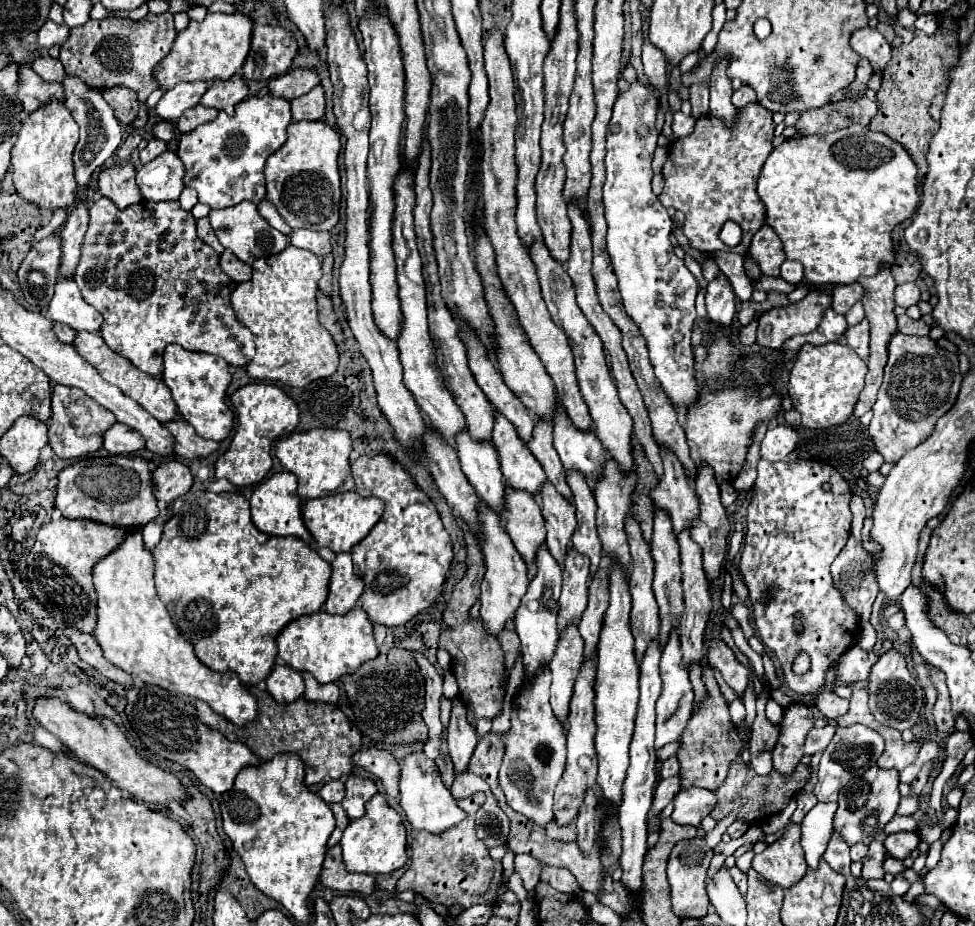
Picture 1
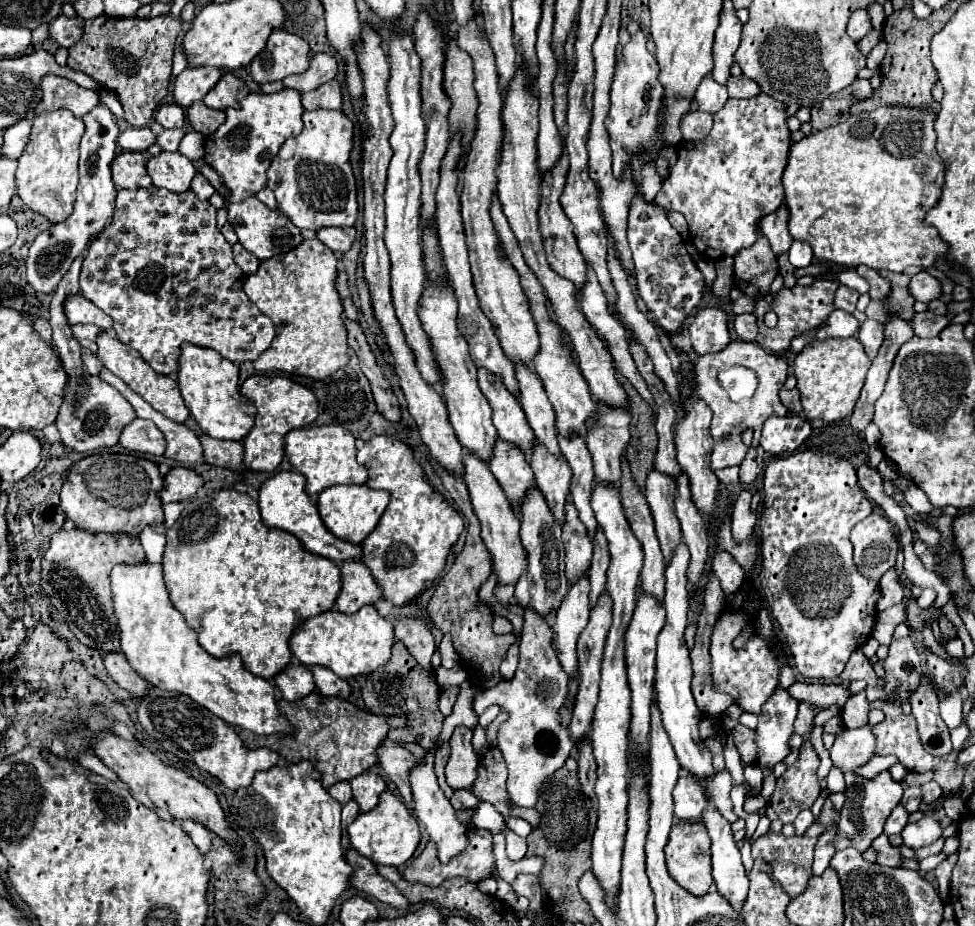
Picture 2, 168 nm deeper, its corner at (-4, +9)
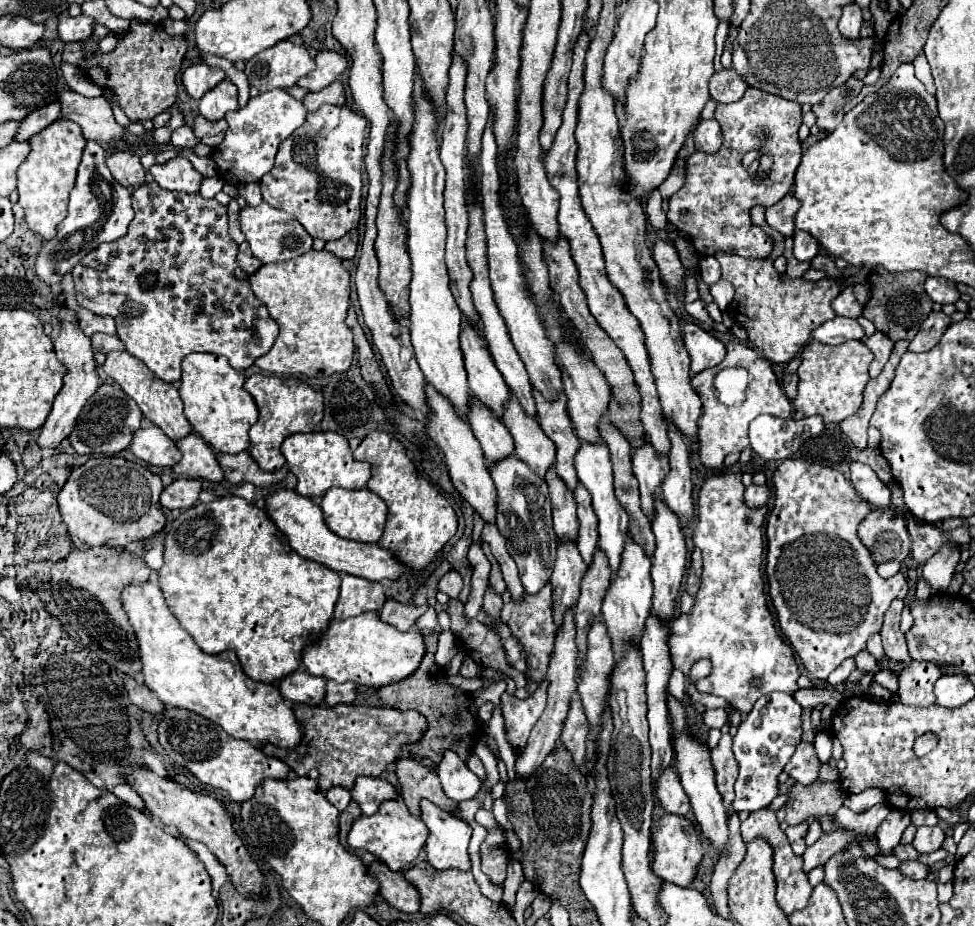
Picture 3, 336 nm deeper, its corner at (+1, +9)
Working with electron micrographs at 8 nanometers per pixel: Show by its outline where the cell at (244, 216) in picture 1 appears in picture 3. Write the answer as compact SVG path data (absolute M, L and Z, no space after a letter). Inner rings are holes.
M265 201L259 207L243 207L239 211L239 223L241 223L241 231L253 251L253 255L263 261L263 263L271 263L271 261L289 261L293 257L299 257L303 253L307 253L313 245L313 239L309 233L305 233L305 229L295 221L293 215L279 211L271 205L267 205Z

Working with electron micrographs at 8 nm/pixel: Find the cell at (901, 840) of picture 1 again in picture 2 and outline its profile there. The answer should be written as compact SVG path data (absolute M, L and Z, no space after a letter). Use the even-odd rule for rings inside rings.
M926 815L918 823L908 823L906 829L902 831L904 845L912 847L912 849L930 845L930 843L934 843L940 837L942 837L940 823L936 819L932 819L932 817L926 817Z

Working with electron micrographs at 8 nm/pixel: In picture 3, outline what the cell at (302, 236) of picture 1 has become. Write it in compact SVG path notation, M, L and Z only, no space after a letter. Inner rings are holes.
M351 229L345 237L341 237L337 241L327 241L325 251L335 253L339 259L353 259L353 255L357 251L357 243L359 243L357 229Z

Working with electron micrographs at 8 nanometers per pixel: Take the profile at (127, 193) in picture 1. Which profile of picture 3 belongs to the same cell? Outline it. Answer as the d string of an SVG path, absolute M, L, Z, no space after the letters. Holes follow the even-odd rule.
M115 151L107 157L107 167L117 183L123 187L139 187L145 183L145 169L139 161L139 157L131 151Z

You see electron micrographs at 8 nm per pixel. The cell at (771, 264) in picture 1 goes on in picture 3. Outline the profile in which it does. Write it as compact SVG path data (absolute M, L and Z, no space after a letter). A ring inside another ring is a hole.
M789 193L785 195L779 203L771 205L765 213L765 221L771 229L779 231L783 237L791 237L795 227L793 227L793 217L799 209L799 201Z

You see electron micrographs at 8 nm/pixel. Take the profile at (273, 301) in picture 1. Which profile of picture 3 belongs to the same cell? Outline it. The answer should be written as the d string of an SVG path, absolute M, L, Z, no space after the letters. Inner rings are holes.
M329 251L303 253L291 261L283 263L267 263L251 275L251 289L255 297L267 307L269 315L279 325L279 335L263 357L255 361L255 365L273 375L291 377L291 375L307 375L307 377L329 377L337 371L347 371L353 361L353 335L345 325L347 307L349 307L349 271L341 267L341 259Z

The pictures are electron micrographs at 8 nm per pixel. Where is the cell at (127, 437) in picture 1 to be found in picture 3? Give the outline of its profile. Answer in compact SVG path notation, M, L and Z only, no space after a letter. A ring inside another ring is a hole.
M157 425L139 427L133 435L129 451L137 459L155 467L173 467L181 459L181 453L177 451L175 443L165 437L165 433Z

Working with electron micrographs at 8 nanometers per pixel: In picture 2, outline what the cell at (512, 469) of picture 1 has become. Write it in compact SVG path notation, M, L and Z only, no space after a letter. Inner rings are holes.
M478 369L478 385L492 407L492 421L498 437L530 451L534 445L534 433L522 413L520 401L516 401L516 397L512 397L512 393L502 385L502 379L488 369Z

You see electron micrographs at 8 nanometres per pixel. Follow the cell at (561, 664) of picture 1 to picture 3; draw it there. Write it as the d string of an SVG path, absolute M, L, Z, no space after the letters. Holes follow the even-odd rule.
M561 543L557 547L557 561L551 575L553 587L553 621L557 631L563 625L563 617L569 609L575 609L577 597L581 595L581 577L585 575L585 561L579 555L575 543Z

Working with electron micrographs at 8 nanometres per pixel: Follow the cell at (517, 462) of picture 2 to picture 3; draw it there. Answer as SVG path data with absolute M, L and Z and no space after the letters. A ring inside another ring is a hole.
M473 399L471 403L469 425L477 441L481 443L483 455L489 461L489 465L495 465L497 461L513 455L515 445L509 429L503 425L501 419L493 417L493 413L487 407L483 407L477 399Z

